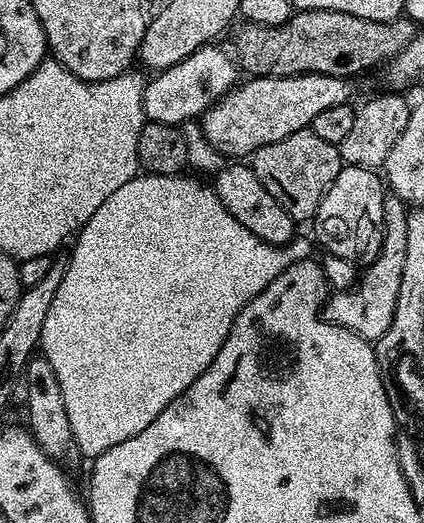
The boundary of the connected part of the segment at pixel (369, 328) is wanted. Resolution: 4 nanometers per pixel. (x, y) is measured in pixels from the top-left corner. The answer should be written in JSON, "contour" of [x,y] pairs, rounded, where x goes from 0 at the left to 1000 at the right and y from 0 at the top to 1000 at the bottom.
{"contour":[[[925,369],[910,371],[908,390],[903,392],[908,451],[903,453],[899,482],[889,486],[880,503],[858,512],[856,524],[849,528],[840,547],[818,556],[792,558],[771,579],[771,602],[783,616],[797,618],[804,625],[828,629],[828,637],[837,637],[847,644],[873,652],[899,648],[903,637],[913,637],[913,627],[922,621],[922,606],[932,606],[932,576],[941,576],[941,543],[950,539],[950,499],[960,493],[962,413],[960,390],[939,373]]]}

